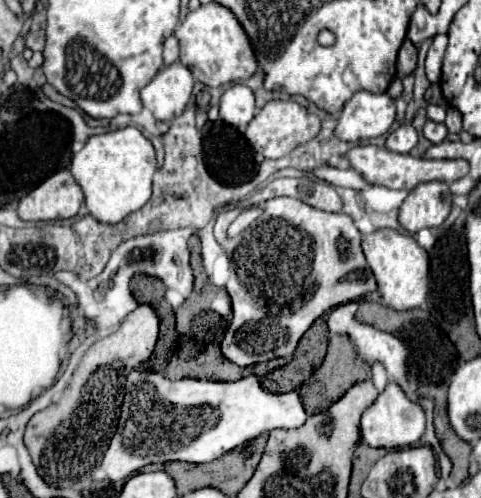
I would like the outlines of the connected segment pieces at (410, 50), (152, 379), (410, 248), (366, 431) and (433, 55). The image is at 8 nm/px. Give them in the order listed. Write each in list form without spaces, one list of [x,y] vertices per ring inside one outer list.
[[[405,40],[399,50],[399,56],[397,56],[397,76],[399,78],[405,78],[415,70],[417,54],[419,54],[417,46],[411,40]]]
[[[133,370],[127,376],[117,432],[101,466],[111,482],[119,482],[153,462],[213,462],[263,432],[297,428],[305,418],[307,414],[295,390],[285,394],[267,392],[261,388],[257,376],[245,376],[237,382],[167,380],[159,372]]]
[[[379,228],[361,238],[361,248],[387,306],[395,310],[411,310],[423,304],[429,290],[429,256],[411,234],[401,234],[393,228]]]
[[[389,382],[387,388],[377,396],[377,400],[361,416],[361,442],[373,448],[409,448],[415,446],[425,434],[425,410],[421,404],[407,398],[399,384]]]
[[[437,34],[433,38],[433,44],[429,48],[429,54],[427,54],[427,60],[425,60],[425,72],[427,72],[427,78],[429,82],[439,82],[439,76],[441,76],[441,62],[443,62],[443,54],[445,54],[445,48],[447,48],[447,34]]]

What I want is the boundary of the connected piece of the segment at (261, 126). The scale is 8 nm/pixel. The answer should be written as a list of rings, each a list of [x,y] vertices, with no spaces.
[[[271,100],[267,102],[261,112],[251,120],[251,124],[247,126],[247,140],[251,144],[251,148],[255,150],[257,160],[265,160],[265,158],[281,158],[287,156],[295,146],[305,144],[309,140],[313,140],[321,130],[321,120],[317,114],[311,114],[305,106],[293,102],[293,100]]]

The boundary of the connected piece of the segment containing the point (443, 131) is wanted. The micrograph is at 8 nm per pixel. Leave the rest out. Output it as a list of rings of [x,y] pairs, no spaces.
[[[427,120],[425,128],[423,128],[423,134],[425,138],[431,142],[431,144],[439,144],[447,138],[447,126],[443,122],[433,122],[433,120]]]

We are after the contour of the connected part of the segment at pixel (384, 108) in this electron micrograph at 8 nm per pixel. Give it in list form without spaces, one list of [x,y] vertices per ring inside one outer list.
[[[357,92],[337,120],[335,136],[345,142],[369,140],[385,134],[395,122],[395,102],[389,94]]]

